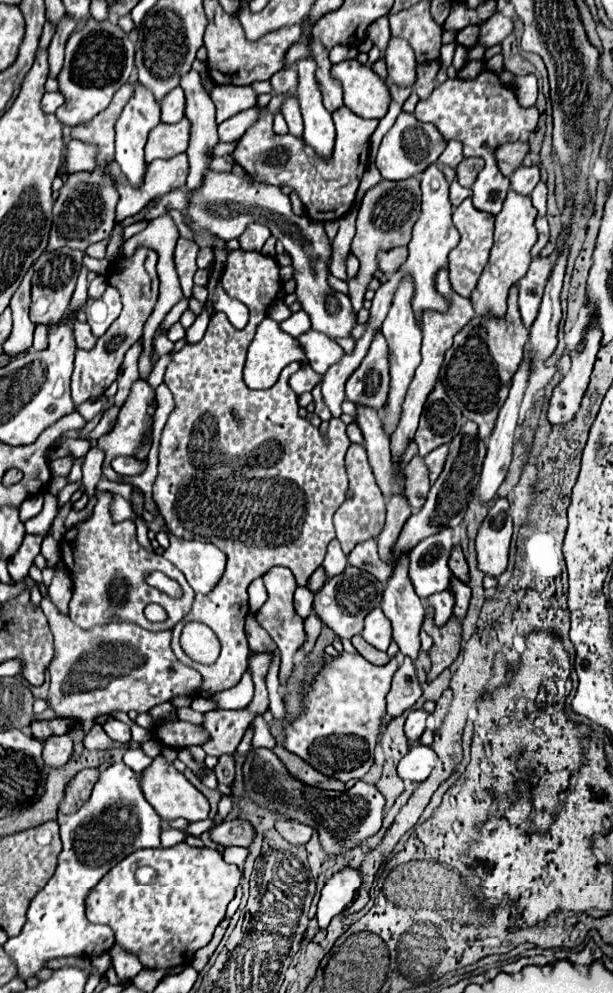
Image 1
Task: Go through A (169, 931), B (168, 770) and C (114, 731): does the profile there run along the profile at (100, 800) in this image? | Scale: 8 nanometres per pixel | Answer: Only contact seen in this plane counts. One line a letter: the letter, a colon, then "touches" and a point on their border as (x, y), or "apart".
A: touches (98, 882)
B: touches (148, 801)
C: apart

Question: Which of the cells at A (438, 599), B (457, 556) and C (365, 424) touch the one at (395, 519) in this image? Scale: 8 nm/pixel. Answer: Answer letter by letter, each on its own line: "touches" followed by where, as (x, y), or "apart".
A: apart
B: apart
C: touches (395, 494)

